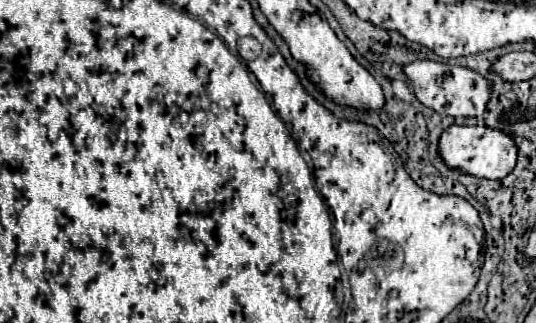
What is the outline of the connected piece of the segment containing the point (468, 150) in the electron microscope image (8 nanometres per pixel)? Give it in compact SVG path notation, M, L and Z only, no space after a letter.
M468 125L448 127L440 137L438 151L448 167L474 175L474 177L486 177L486 179L506 177L514 169L516 157L518 157L518 147L508 133L500 129L492 129L492 127L478 127L478 125L476 127L468 127Z

